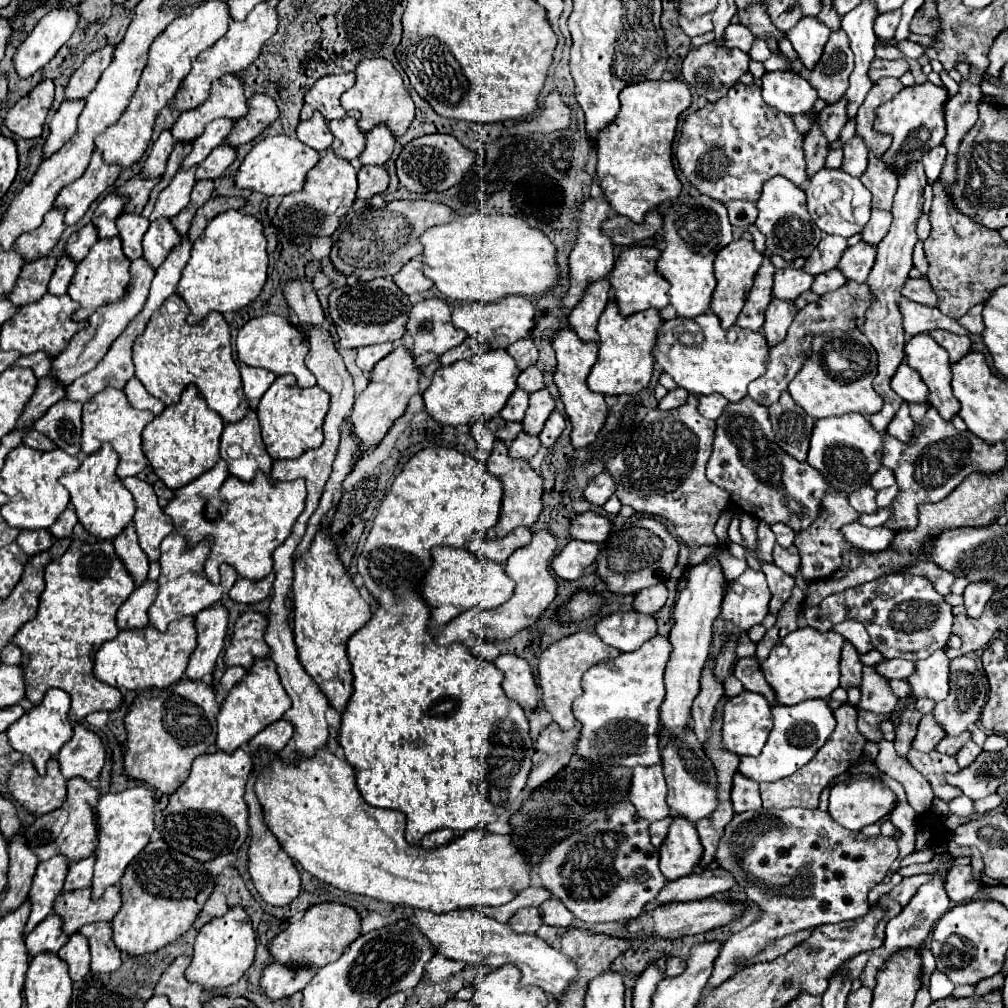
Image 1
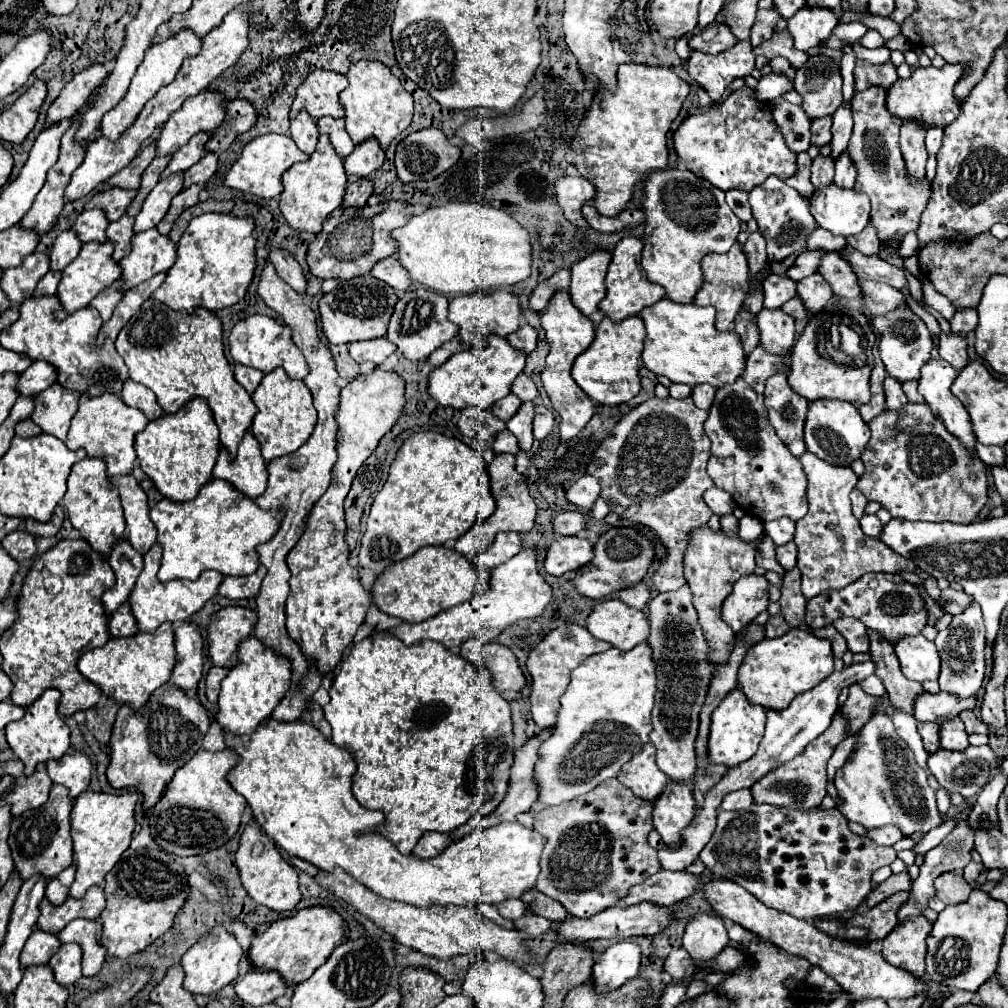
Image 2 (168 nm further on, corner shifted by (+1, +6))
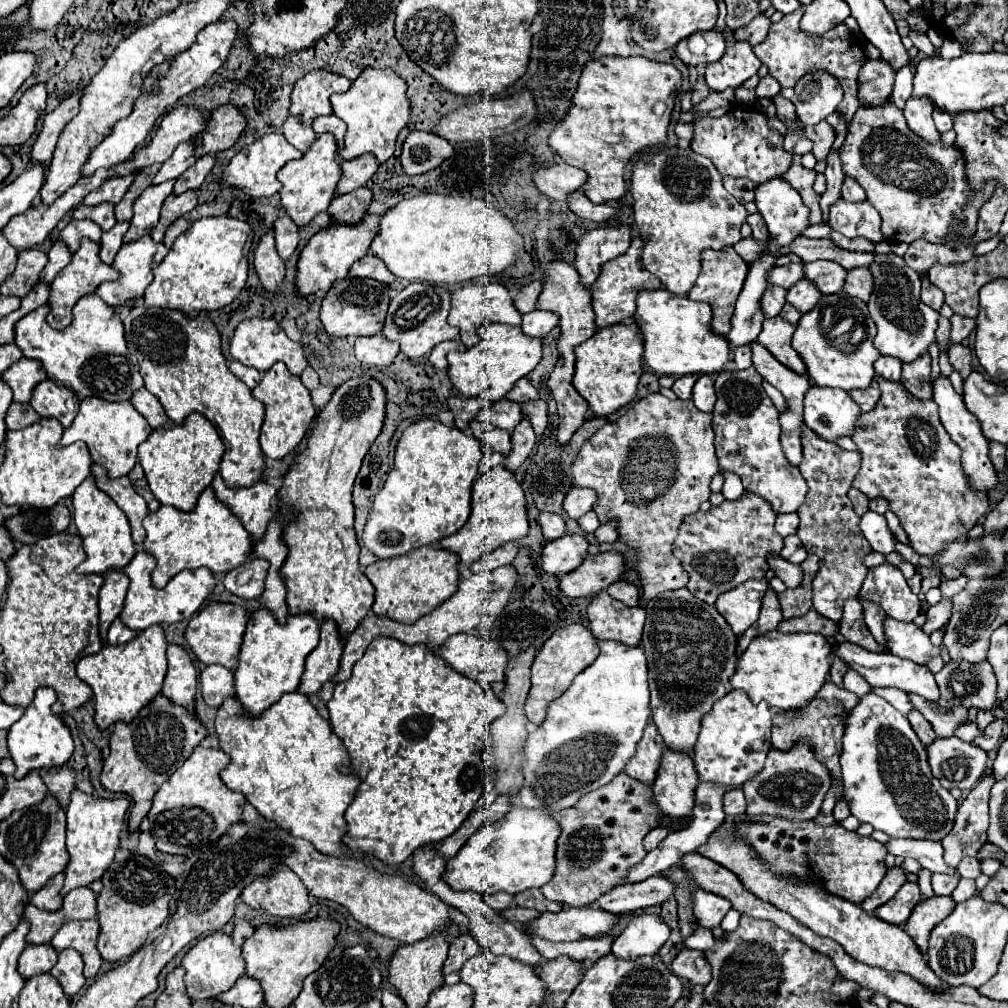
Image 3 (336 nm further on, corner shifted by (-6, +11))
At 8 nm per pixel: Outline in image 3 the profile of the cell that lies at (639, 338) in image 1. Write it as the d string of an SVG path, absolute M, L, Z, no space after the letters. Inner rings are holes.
M617 323L599 329L591 339L577 345L575 357L575 375L571 383L587 401L587 407L595 417L607 417L635 399L637 383L643 371L643 343L639 337L639 329L633 323Z

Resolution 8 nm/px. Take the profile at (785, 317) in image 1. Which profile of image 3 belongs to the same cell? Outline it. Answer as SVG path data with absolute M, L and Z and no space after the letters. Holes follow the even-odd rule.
M773 317L773 319L763 321L763 331L759 333L757 341L761 345L765 345L769 349L769 353L777 357L779 363L787 365L789 369L793 369L799 375L807 375L803 359L791 347L791 335L793 335L793 331L795 331L795 327L791 323L787 323L781 317Z

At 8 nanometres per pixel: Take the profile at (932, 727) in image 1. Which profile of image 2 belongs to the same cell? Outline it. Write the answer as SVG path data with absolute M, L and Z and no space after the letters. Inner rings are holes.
M924 692L918 696L914 704L914 718L918 722L936 722L944 724L948 718L956 718L962 710L972 710L976 706L976 698L958 700L954 694L928 694Z

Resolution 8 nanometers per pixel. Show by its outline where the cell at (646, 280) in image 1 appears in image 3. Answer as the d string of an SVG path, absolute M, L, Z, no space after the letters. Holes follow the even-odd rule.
M639 237L631 239L629 249L615 257L611 263L605 263L597 281L591 285L591 295L593 295L593 309L595 309L595 325L601 327L609 327L613 323L621 323L629 317L633 317L635 313L635 297L641 289L657 289L661 283L655 275L651 275L649 271L645 271L641 267L641 249L643 249L643 241Z

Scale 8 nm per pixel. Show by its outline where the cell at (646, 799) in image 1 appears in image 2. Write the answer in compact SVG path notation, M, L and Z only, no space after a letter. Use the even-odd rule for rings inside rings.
M646 744L618 774L618 780L628 786L638 798L654 802L666 788L668 778L654 762L654 746Z

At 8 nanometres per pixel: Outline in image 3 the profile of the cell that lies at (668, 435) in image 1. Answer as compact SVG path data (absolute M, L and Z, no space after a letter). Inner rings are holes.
M649 393L639 399L623 417L603 425L591 439L587 439L571 465L573 487L585 487L597 493L597 503L593 505L593 511L597 513L599 521L617 521L619 541L633 547L639 555L639 559L635 561L635 571L643 587L639 607L645 607L663 591L685 587L689 581L687 573L673 557L671 549L677 537L679 523L685 515L697 513L699 505L709 499L711 477L719 471L713 447L715 435L711 427L711 417L711 413L695 409L693 401L669 401L661 393Z

